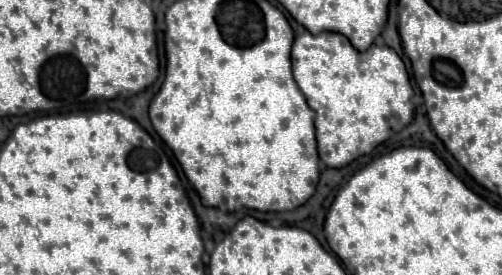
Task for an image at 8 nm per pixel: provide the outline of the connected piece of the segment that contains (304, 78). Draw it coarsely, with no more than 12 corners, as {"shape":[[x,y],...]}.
{"shape":[[293,31],[293,76],[327,168],[411,122],[395,50]]}

